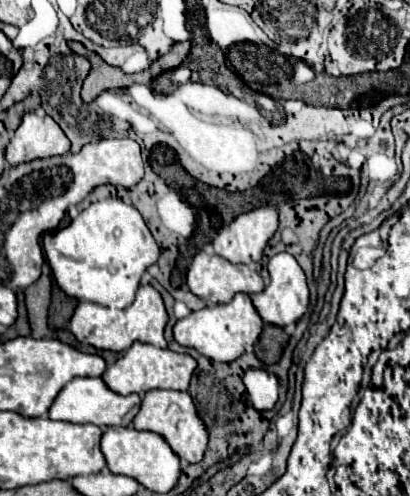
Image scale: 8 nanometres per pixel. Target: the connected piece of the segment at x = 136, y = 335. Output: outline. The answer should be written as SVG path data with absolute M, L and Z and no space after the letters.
M143 285L143 287L139 287L135 301L121 311L111 311L97 303L79 303L69 325L71 325L71 333L77 341L89 343L95 349L127 351L135 341L165 349L167 343L163 339L163 329L167 325L167 319L169 317L167 317L159 291L155 291L151 285Z

